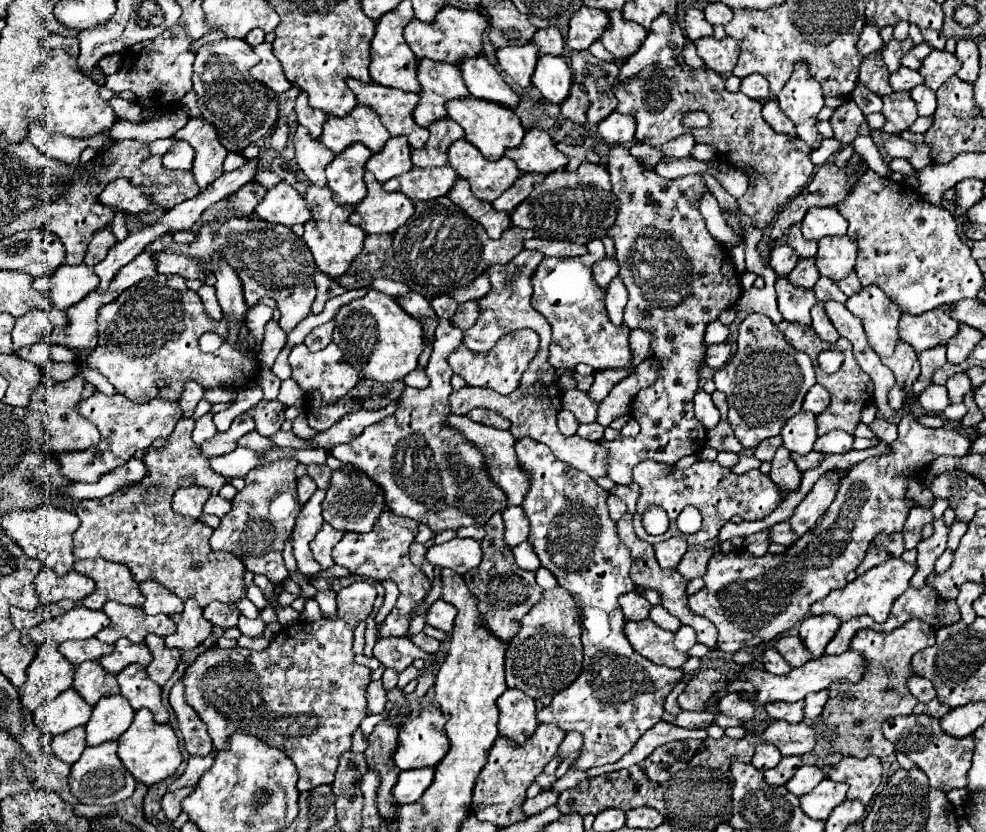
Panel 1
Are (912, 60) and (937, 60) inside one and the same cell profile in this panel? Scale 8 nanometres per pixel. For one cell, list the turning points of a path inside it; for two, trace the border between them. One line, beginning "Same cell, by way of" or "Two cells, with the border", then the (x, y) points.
Two cells, with the border (919, 70), (922, 66), (922, 63), (924, 62), (924, 59), (933, 50)

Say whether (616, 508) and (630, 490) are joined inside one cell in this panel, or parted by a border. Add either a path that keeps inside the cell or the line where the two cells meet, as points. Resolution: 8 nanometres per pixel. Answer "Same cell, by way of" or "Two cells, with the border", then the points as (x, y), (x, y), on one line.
Two cells, with the border (609, 494), (616, 495), (616, 497), (619, 497), (622, 501), (624, 501), (624, 503), (627, 505), (628, 512)

